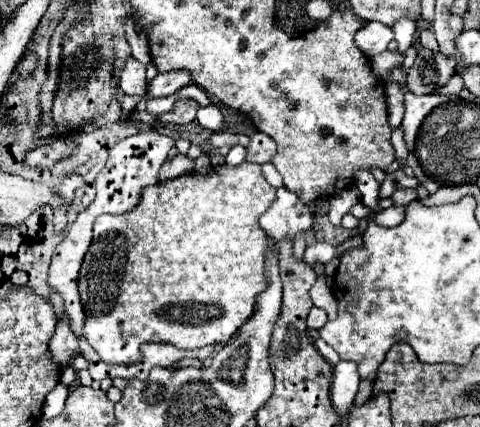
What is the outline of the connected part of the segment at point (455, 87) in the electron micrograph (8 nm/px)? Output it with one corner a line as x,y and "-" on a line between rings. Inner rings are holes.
454,74
454,76
446,82
446,86
440,88
438,94
444,94
444,96
458,96
458,92
462,90
462,86
464,86
464,84
462,84
462,78

